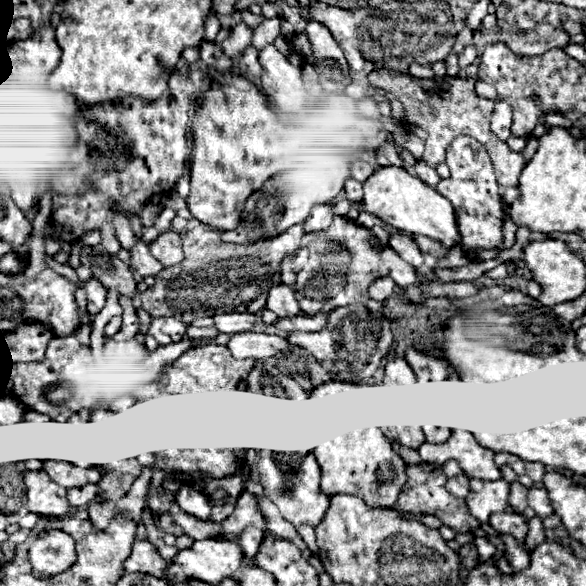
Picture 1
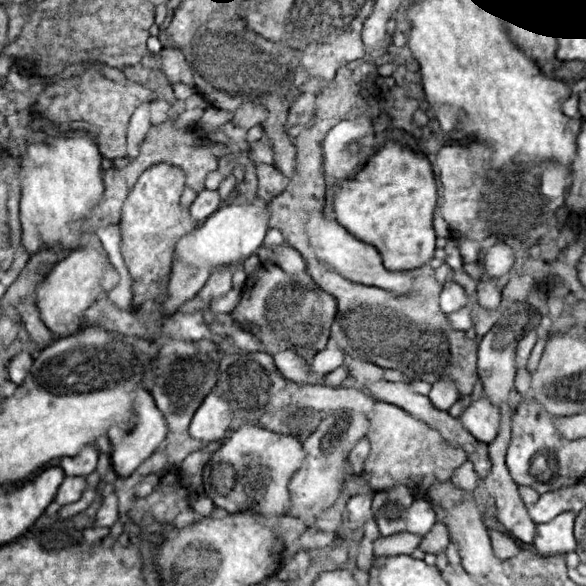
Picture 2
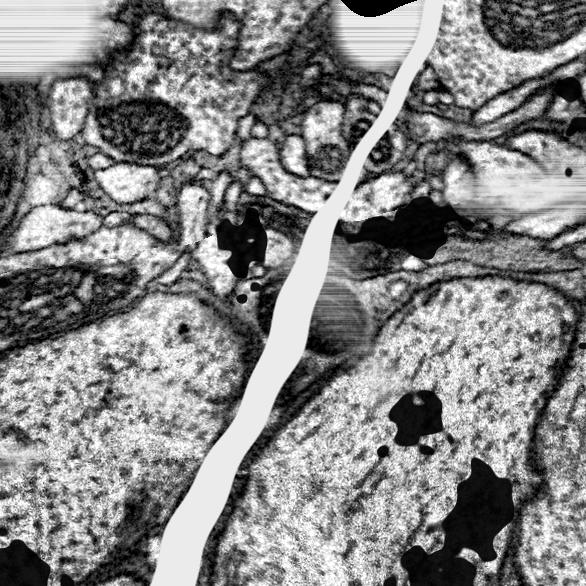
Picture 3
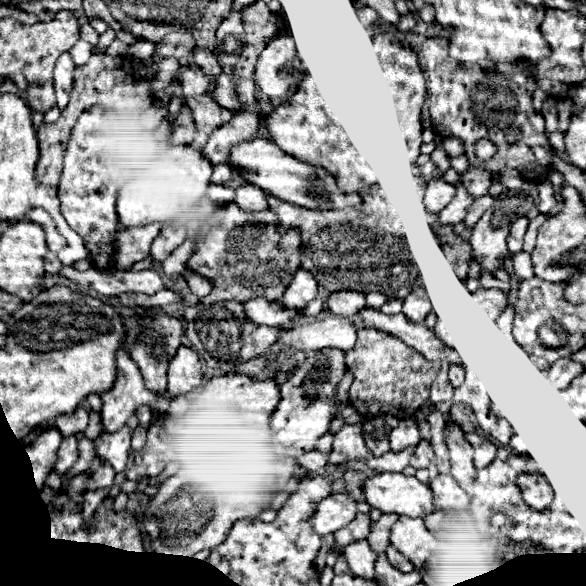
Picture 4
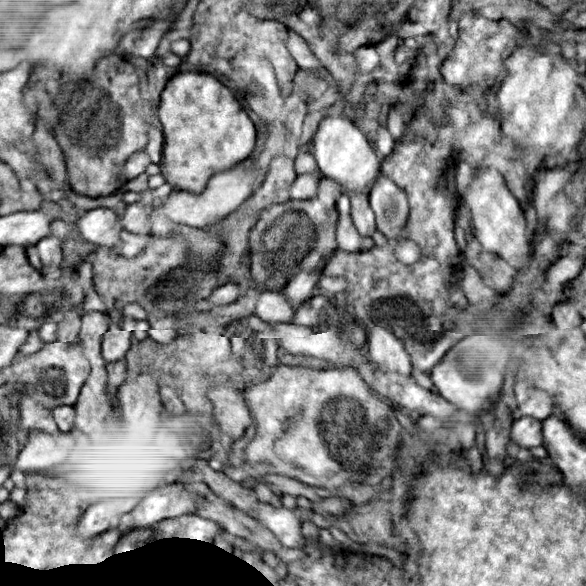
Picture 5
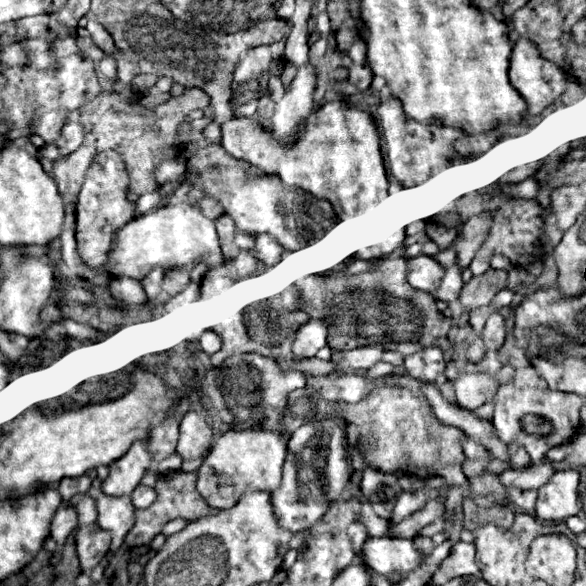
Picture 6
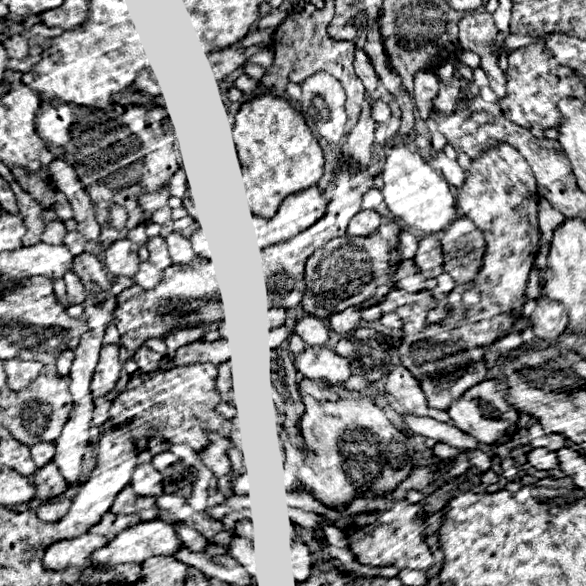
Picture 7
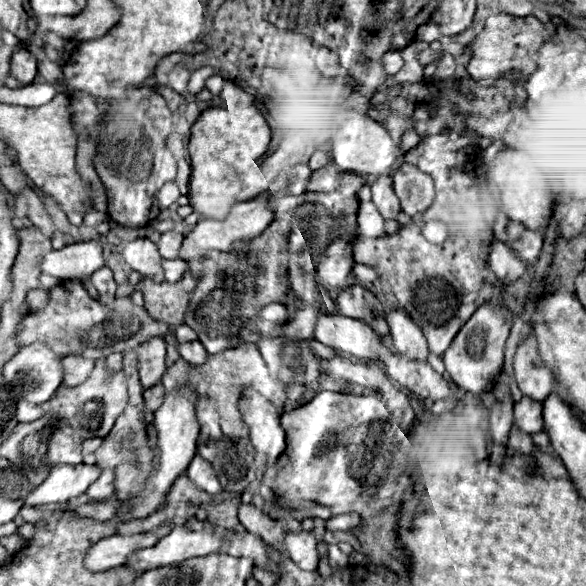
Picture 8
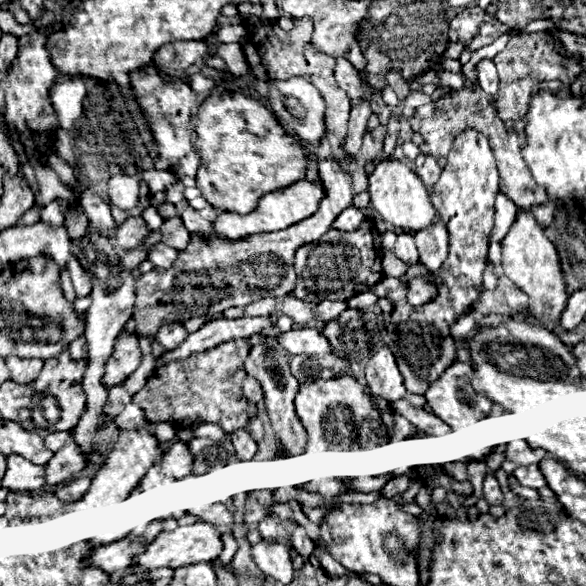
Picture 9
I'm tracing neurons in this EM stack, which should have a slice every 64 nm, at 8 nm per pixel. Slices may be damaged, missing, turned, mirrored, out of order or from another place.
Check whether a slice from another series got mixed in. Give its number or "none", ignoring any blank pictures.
3

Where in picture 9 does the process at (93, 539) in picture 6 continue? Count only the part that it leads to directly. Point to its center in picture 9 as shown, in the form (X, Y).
(491, 488)

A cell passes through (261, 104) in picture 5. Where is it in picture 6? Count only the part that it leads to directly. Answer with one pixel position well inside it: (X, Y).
(289, 110)

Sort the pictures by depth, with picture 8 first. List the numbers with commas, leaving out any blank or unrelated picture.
8, 5, 7, 9, 2, 4, 1, 6

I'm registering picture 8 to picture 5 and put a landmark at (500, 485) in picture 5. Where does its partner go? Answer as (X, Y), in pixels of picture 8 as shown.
(504, 478)

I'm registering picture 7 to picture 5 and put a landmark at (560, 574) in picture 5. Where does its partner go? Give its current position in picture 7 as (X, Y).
(575, 581)

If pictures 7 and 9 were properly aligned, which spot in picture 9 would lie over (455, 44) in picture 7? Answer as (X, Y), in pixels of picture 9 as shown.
(448, 45)

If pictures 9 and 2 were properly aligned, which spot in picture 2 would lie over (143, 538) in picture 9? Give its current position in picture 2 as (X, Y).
(450, 571)

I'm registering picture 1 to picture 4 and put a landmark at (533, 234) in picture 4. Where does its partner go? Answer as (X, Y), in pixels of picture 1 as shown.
(78, 290)

